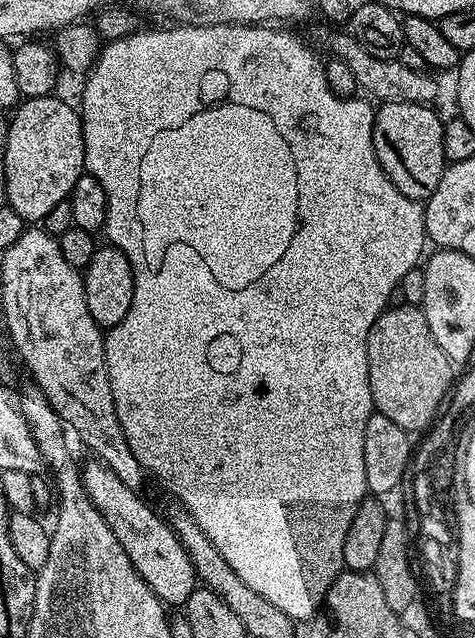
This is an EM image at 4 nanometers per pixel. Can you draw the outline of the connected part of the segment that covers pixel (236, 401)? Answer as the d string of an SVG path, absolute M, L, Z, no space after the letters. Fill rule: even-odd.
M217 24L216 26L196 29L181 27L180 29L156 29L154 31L134 31L128 38L109 41L99 51L98 60L85 77L86 85L82 88L82 133L84 134L85 171L94 176L107 195L107 218L104 235L113 247L119 248L128 258L134 271L134 293L132 306L128 306L128 314L124 314L124 322L105 333L106 369L112 386L112 398L116 406L116 418L120 418L120 426L128 438L128 446L132 446L132 454L136 462L151 477L158 479L172 495L178 496L177 503L185 508L195 519L208 540L216 546L220 554L237 577L250 586L252 590L266 598L277 609L291 617L295 622L306 620L314 611L323 607L332 582L344 570L342 555L344 554L344 538L348 534L348 526L352 526L352 518L358 505L367 499L366 479L364 478L364 426L368 426L368 418L374 411L374 399L368 378L368 334L376 322L376 318L391 303L390 295L399 291L404 274L408 270L419 267L423 259L422 247L427 247L426 218L421 203L396 190L394 183L384 174L380 162L376 158L376 150L372 142L374 129L375 105L369 99L357 100L357 95L340 96L332 90L326 77L325 63L314 57L313 47L305 48L298 36L285 32L282 26L259 26L257 24Z

